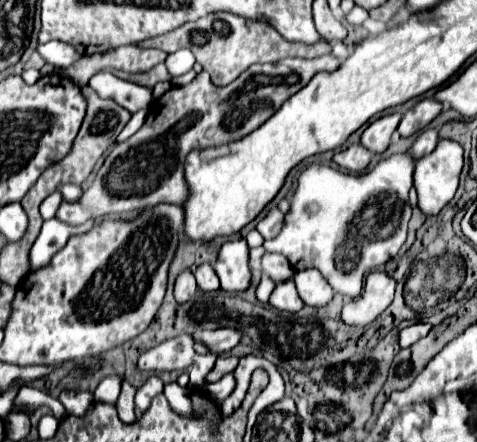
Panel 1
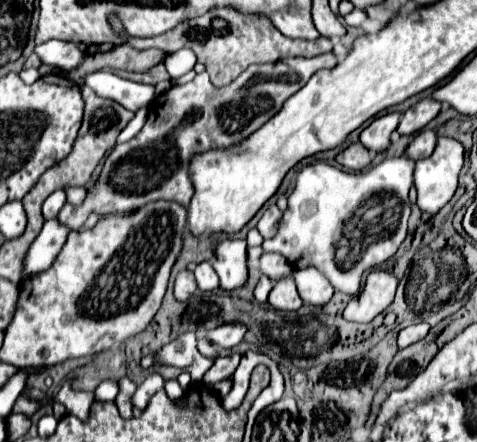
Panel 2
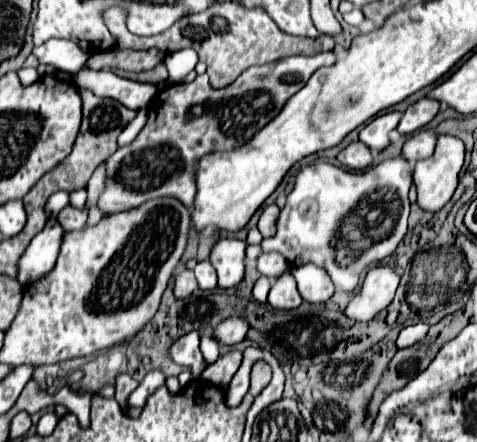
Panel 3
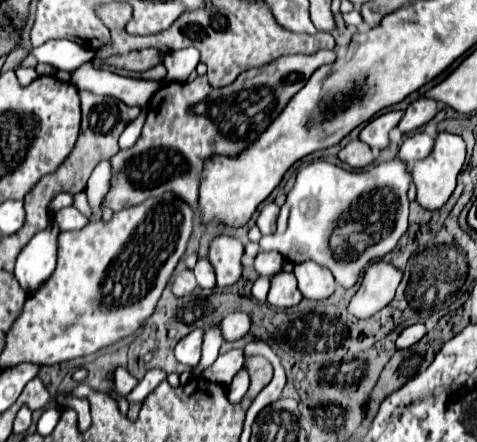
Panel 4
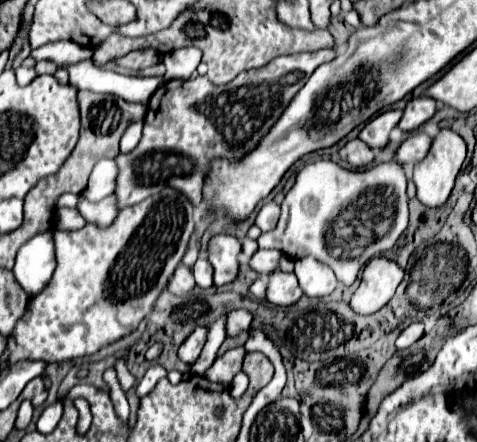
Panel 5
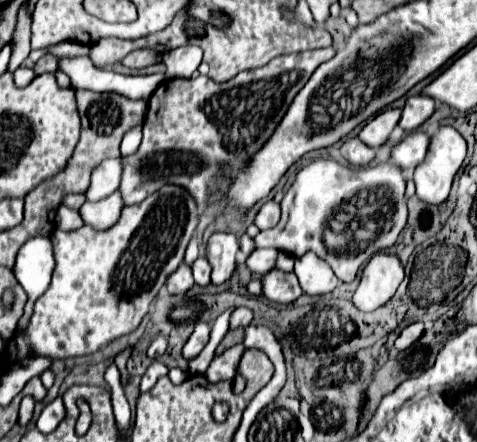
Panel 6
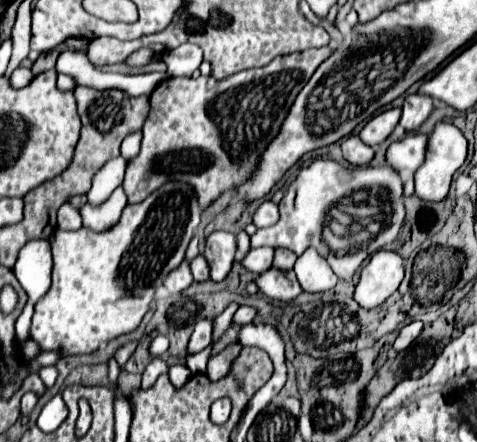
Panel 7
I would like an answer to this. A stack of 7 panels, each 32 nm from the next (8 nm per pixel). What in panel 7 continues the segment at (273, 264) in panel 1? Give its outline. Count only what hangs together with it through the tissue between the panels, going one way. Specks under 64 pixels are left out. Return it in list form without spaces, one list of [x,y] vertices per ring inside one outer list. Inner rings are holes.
[[[250,248],[250,252],[240,260],[240,264],[250,272],[260,274],[272,266],[272,258],[274,258],[272,248]]]

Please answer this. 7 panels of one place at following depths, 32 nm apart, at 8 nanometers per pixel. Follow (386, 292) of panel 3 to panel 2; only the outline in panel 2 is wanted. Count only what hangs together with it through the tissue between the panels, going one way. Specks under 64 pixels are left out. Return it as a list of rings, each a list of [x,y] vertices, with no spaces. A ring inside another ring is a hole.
[[[380,268],[370,270],[360,294],[348,302],[344,318],[350,322],[374,320],[382,310],[386,310],[392,304],[396,286],[398,278],[390,270],[380,270]]]

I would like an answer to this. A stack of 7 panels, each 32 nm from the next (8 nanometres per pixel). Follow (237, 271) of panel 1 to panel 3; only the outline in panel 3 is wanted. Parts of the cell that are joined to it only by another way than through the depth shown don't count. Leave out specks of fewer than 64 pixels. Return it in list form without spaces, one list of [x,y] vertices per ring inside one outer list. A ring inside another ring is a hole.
[[[220,238],[210,250],[210,262],[218,274],[218,288],[234,288],[244,278],[244,248],[246,244],[236,238]]]

